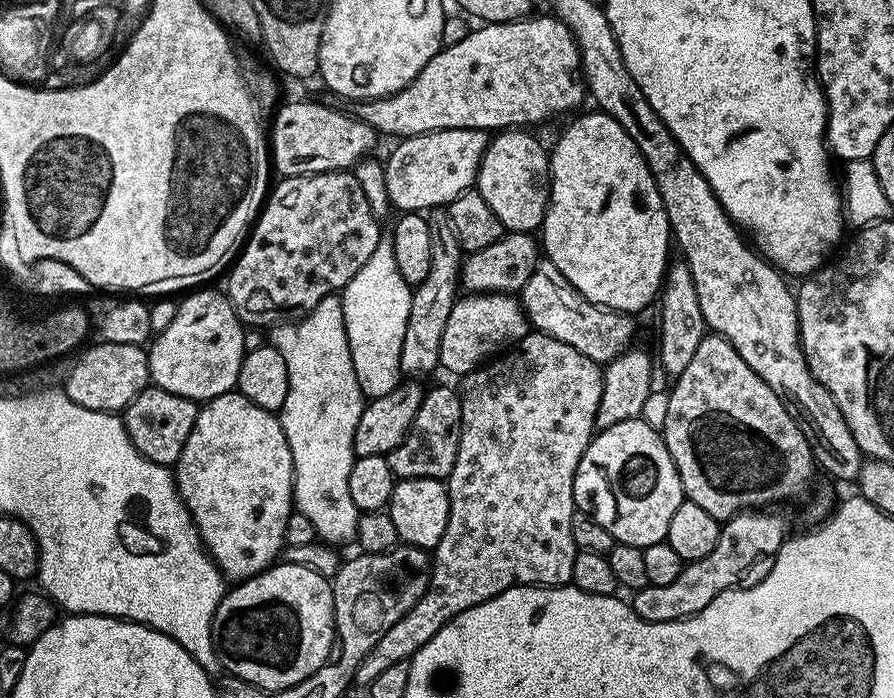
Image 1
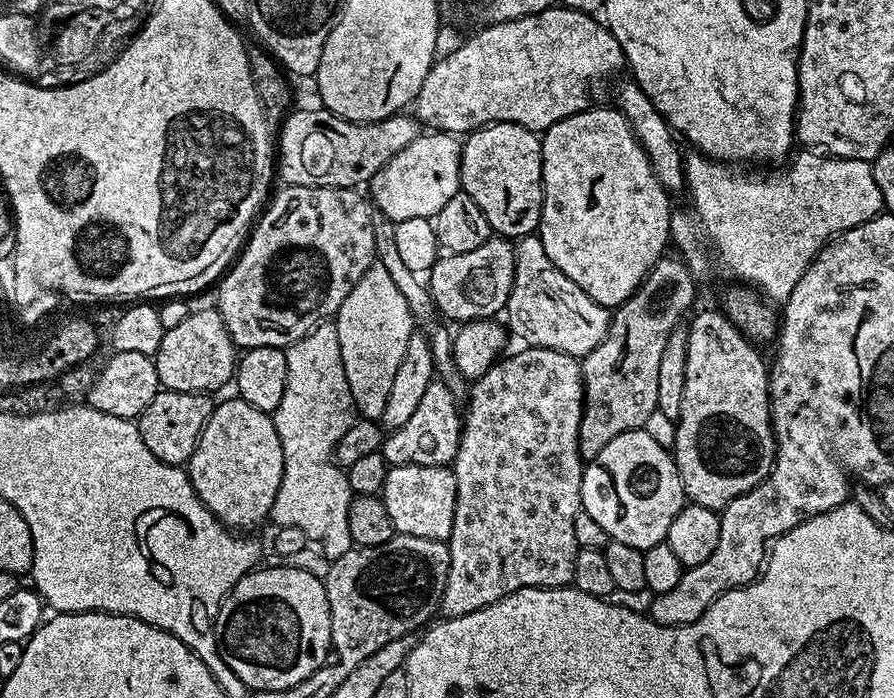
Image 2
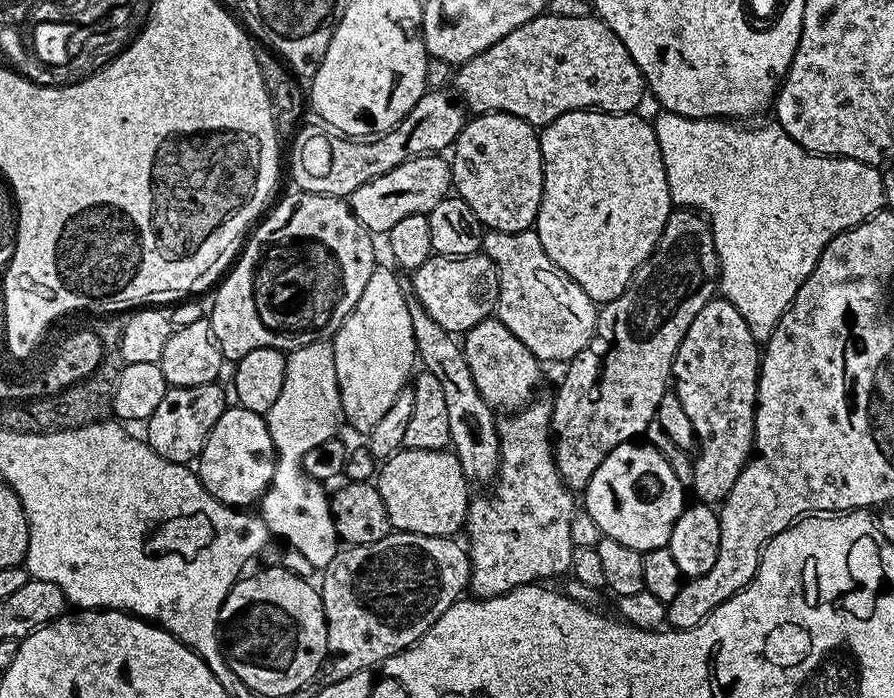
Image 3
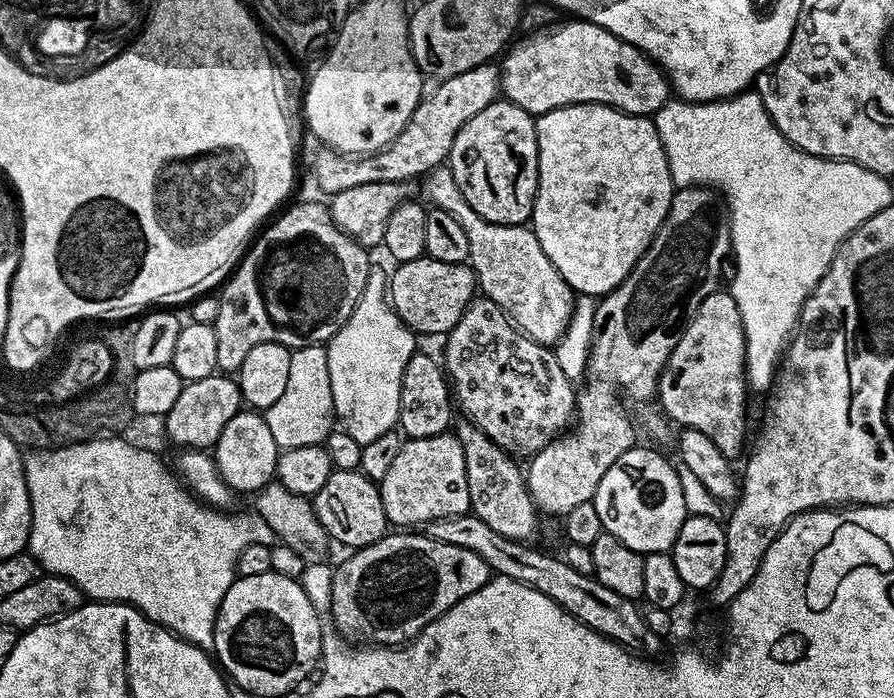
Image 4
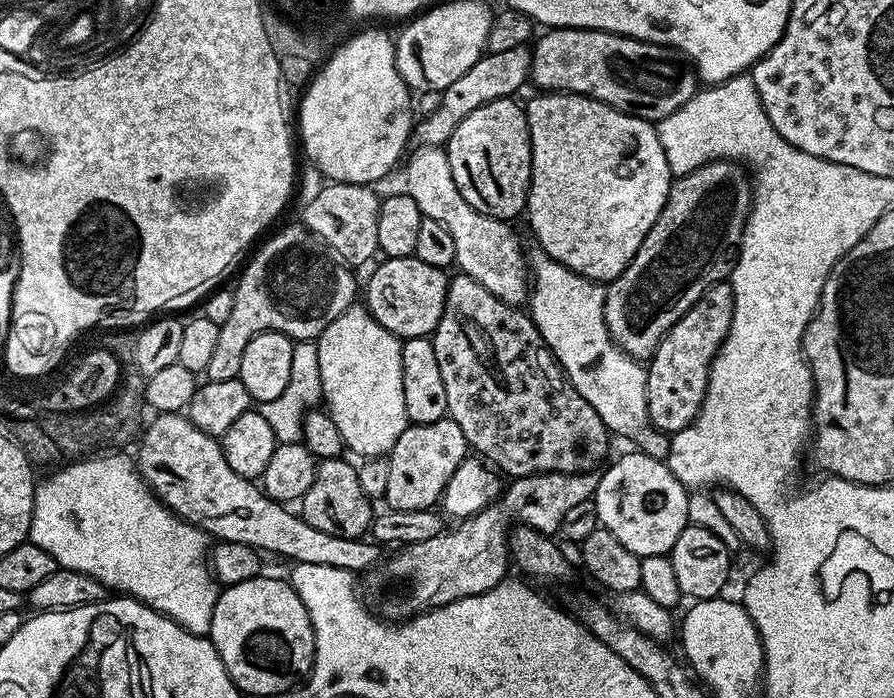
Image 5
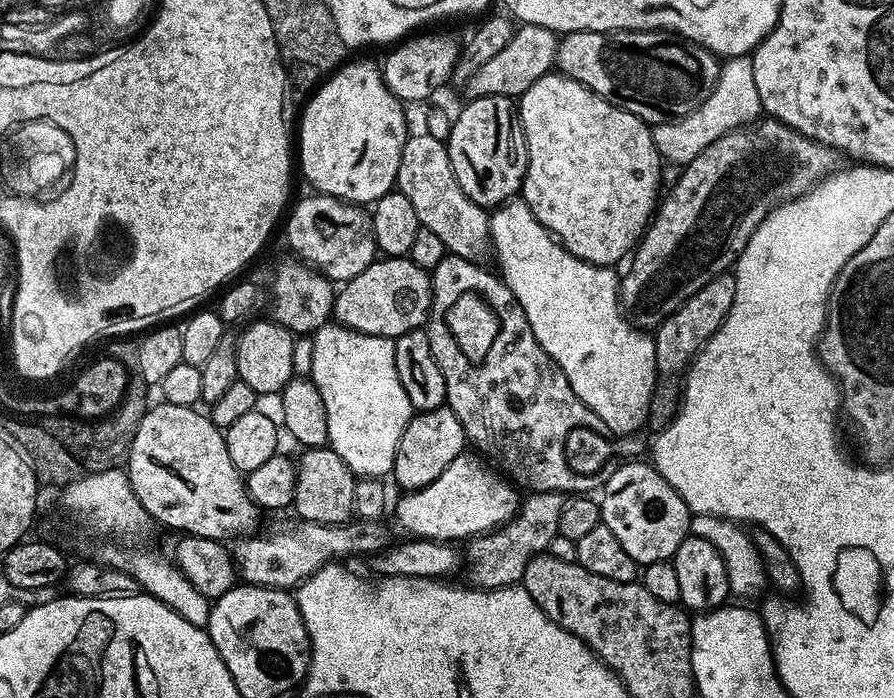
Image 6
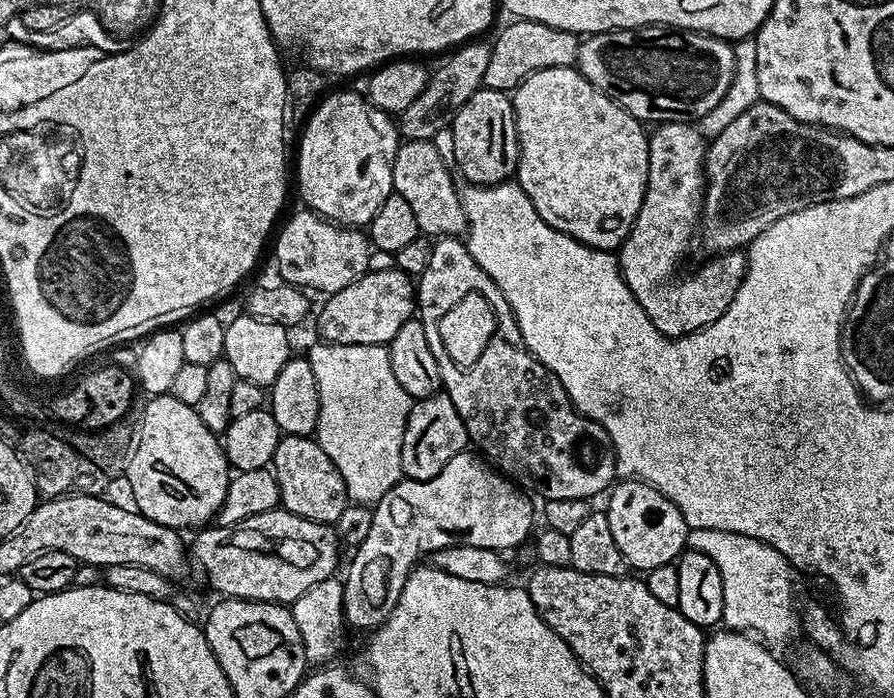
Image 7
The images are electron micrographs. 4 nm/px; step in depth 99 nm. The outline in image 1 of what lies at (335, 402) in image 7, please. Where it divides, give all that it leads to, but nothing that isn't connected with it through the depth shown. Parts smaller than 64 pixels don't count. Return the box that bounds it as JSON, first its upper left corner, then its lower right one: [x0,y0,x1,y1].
[340,235,413,398]

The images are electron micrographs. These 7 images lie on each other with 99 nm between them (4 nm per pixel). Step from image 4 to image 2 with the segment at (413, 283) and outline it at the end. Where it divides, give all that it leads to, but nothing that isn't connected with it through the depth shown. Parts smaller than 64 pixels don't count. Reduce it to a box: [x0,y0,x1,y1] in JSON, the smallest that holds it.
[426,234,516,322]

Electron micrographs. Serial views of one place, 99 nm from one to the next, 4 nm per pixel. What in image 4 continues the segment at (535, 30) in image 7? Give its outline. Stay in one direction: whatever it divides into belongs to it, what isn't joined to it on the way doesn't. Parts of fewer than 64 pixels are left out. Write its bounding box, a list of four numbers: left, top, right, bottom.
[312,62,501,194]

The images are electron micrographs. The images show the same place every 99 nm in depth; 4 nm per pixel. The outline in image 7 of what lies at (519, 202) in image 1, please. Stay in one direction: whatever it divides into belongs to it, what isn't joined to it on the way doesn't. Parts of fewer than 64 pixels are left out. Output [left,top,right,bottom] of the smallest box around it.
[450,88,520,184]

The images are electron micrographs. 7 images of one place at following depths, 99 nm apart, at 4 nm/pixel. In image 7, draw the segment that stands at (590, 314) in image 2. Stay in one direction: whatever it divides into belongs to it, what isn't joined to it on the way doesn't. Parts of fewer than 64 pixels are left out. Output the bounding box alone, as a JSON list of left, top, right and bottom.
[392,140,468,238]

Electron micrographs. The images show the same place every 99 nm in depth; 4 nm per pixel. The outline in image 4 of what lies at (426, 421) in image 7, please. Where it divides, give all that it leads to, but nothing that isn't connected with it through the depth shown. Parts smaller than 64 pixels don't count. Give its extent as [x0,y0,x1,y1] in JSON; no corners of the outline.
[378,431,470,526]

